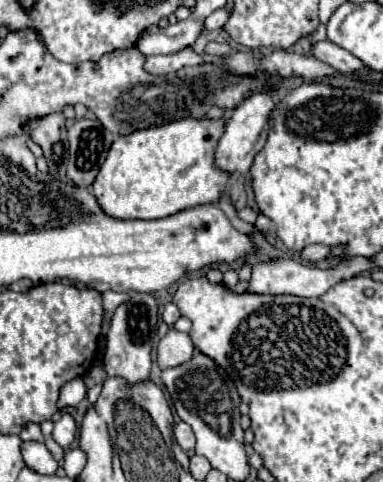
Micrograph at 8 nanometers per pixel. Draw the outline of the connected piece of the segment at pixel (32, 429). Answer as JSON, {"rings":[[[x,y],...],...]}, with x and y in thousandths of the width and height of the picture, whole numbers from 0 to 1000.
{"rings":[[[68,880],[68,884],[57,888],[57,896],[52,896],[52,909],[57,909],[63,917],[73,917],[73,913],[115,917],[115,900],[110,900],[110,892],[104,892],[99,880]]]}

